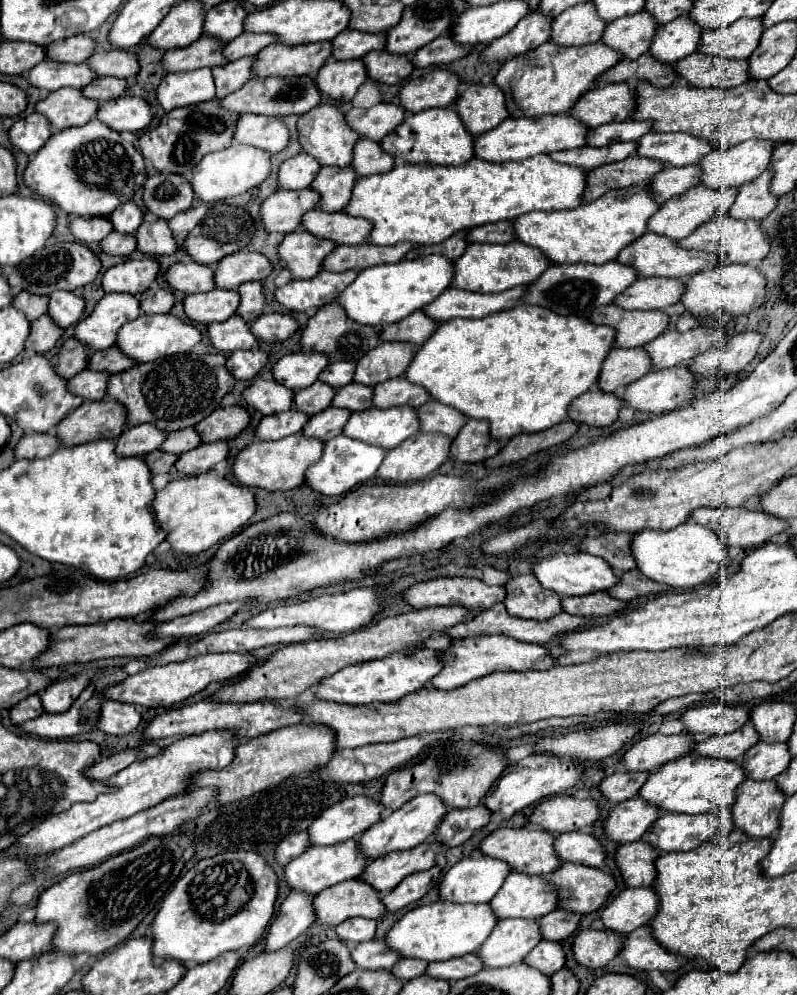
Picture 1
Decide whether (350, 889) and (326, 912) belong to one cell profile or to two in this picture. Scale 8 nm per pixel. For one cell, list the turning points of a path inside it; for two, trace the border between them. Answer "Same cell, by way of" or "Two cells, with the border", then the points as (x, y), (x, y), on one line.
Same cell, by way of (342, 902)

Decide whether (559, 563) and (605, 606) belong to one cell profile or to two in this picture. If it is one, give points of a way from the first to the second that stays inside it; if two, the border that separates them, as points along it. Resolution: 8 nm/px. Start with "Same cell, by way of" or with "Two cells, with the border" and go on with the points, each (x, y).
Two cells, with the border (562, 598), (584, 596), (585, 594), (592, 594), (593, 592), (607, 591)

